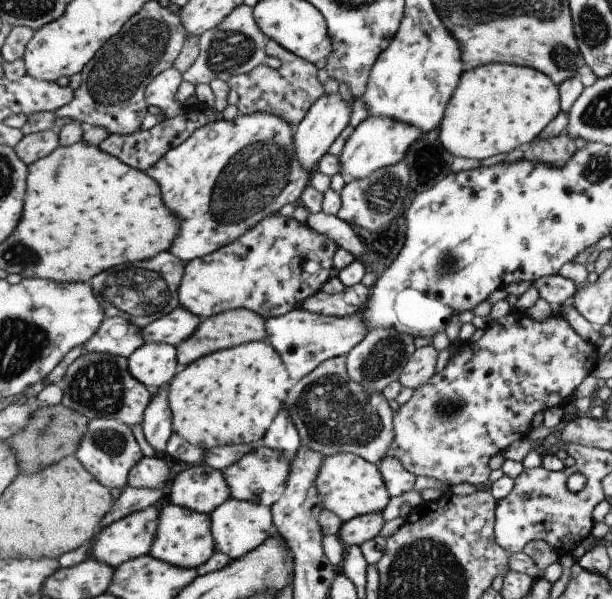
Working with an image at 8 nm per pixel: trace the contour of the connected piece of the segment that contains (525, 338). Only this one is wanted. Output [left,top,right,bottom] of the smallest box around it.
[388,310,595,486]

